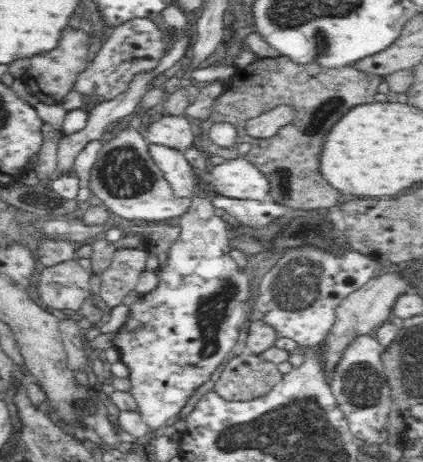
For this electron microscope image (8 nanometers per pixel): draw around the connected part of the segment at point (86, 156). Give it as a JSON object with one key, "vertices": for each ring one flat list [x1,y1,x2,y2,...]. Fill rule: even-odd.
{"vertices":[[100,139,89,140,75,155,72,172,75,175,75,179,77,179,77,194,75,194,75,199,79,205,85,203,86,200,92,201,93,199,93,192,90,187,91,173,103,143]]}

